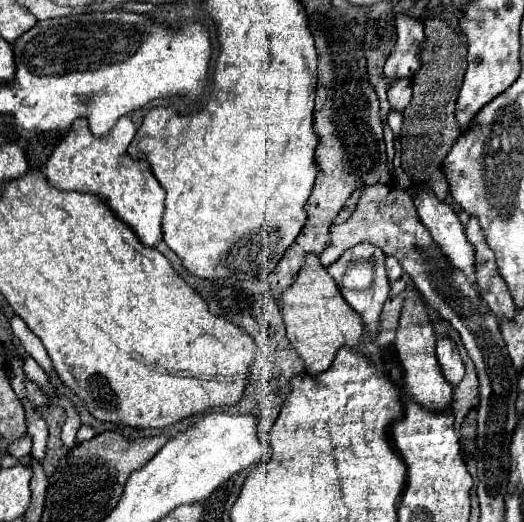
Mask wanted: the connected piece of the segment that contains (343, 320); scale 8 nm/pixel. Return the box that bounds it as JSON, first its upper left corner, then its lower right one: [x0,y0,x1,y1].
[278,255,364,377]

